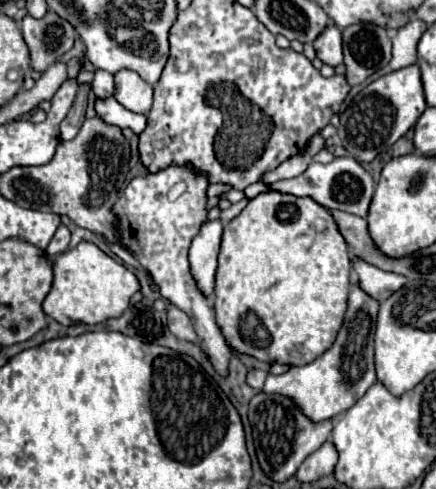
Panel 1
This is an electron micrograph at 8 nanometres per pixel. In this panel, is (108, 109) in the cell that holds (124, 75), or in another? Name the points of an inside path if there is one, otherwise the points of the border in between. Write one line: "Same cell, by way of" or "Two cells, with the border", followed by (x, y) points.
Two cells, with the border (113, 97), (124, 108), (138, 114), (147, 115)

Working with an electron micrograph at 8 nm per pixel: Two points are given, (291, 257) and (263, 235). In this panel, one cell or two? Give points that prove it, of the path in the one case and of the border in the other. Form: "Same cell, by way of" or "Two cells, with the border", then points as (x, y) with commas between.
Same cell, by way of (280, 242)

